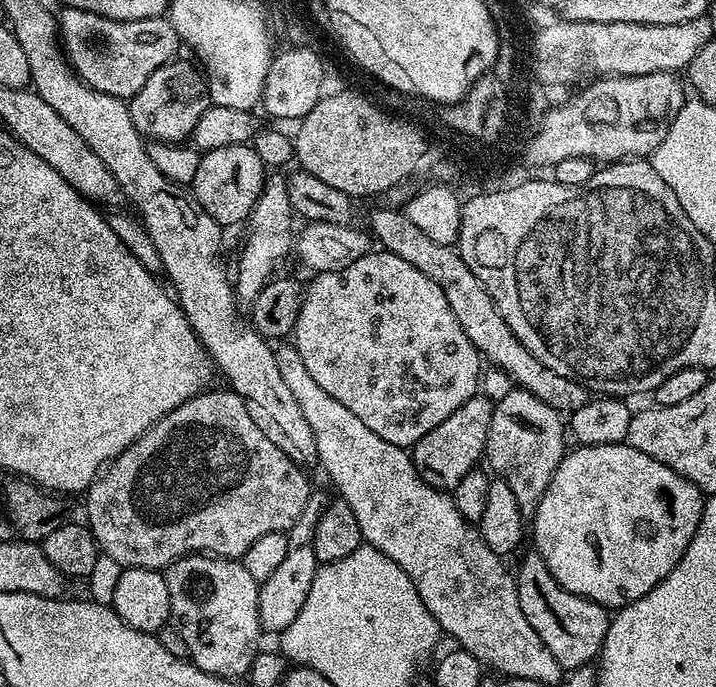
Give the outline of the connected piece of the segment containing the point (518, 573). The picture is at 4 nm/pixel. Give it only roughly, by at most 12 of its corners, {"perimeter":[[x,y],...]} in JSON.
{"perimeter":[[534,550],[514,568],[518,606],[571,670],[599,657],[609,609],[570,594]]}

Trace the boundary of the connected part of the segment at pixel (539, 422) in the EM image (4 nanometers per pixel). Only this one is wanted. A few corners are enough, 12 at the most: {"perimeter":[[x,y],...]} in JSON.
{"perimeter":[[521,387],[492,406],[484,456],[531,518],[566,445]]}

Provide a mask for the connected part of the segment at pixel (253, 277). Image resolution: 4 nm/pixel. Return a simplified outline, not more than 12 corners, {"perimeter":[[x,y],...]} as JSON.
{"perimeter":[[285,175],[265,177],[246,221],[234,291],[251,302],[291,251]]}

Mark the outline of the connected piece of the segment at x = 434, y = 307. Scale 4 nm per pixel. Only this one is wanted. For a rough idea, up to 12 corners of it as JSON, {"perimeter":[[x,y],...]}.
{"perimeter":[[373,250],[304,288],[294,347],[411,449],[477,395],[446,294]]}

